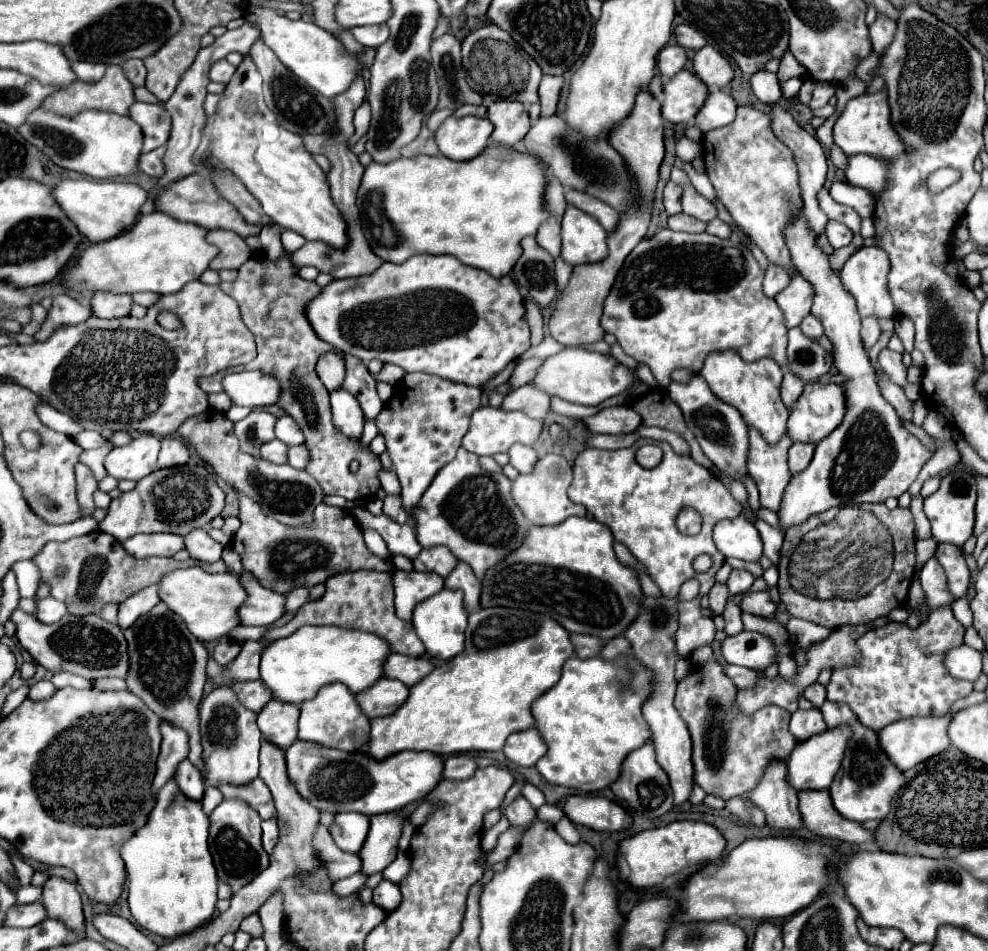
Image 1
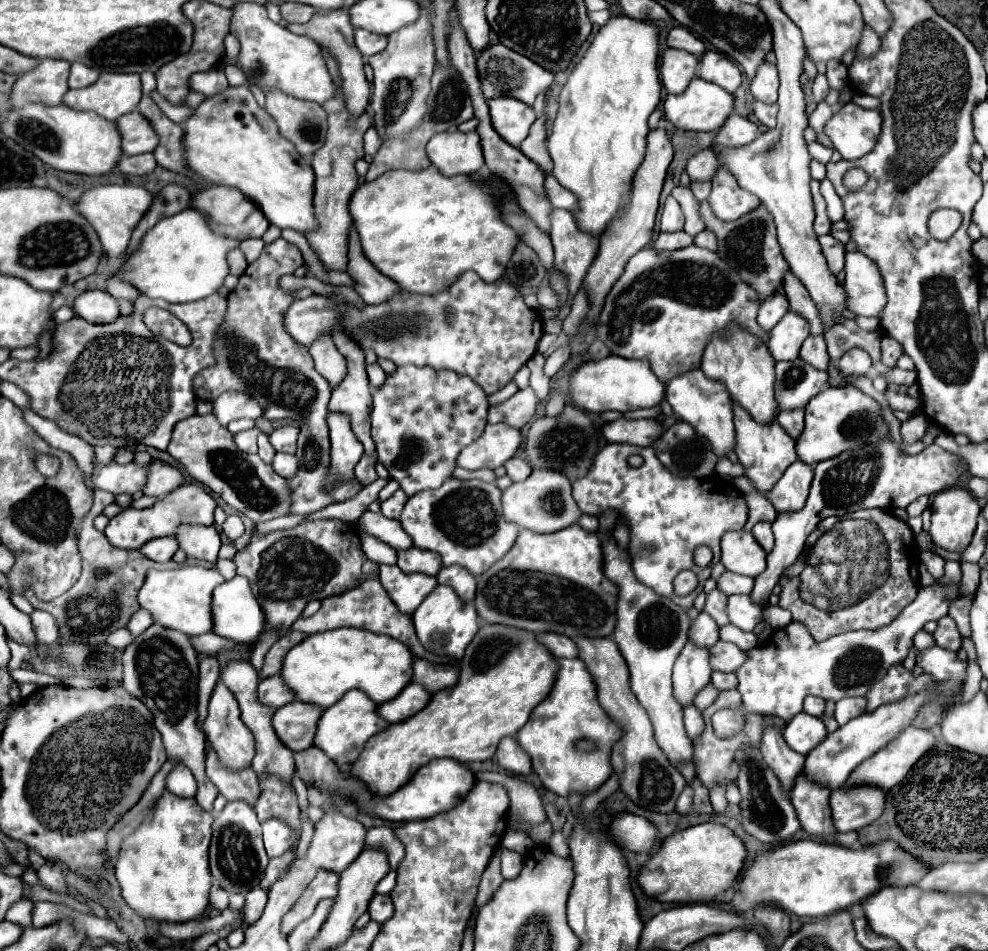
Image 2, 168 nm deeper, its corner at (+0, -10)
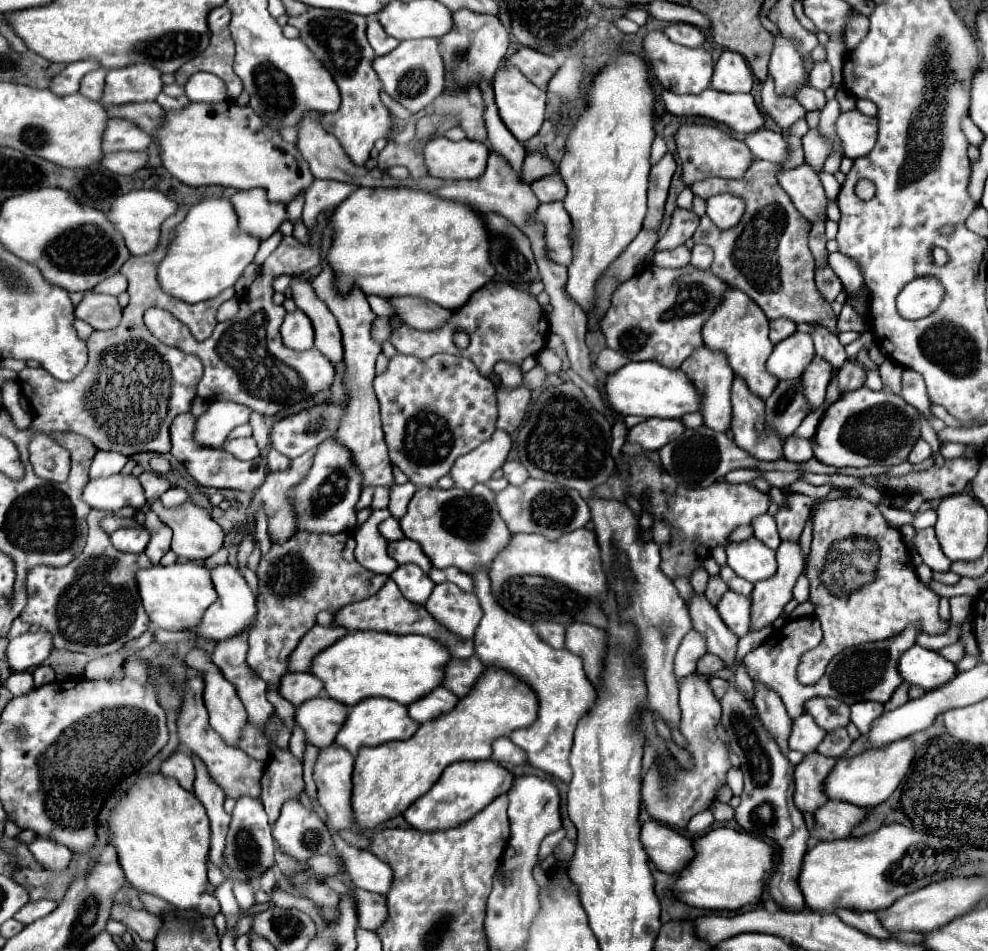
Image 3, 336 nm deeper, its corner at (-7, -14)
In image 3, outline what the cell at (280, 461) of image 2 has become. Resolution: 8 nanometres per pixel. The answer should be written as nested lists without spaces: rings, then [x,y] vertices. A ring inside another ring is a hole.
[[[270,448],[268,454],[266,454],[266,464],[268,464],[268,468],[270,468],[272,472],[276,472],[276,470],[286,470],[286,466],[290,464],[290,458],[286,458],[286,456],[278,454],[274,448]]]

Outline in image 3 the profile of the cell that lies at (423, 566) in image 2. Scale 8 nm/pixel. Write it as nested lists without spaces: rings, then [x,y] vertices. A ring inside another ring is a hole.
[[[402,538],[402,540],[392,540],[388,542],[388,554],[398,562],[398,564],[416,564],[420,566],[424,572],[428,572],[430,560],[426,558],[426,554],[422,554],[422,548],[418,546],[418,542],[410,540],[410,538]]]

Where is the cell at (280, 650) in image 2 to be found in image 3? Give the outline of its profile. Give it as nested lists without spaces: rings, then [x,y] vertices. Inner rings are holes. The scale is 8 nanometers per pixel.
[[[314,626],[310,632],[306,632],[306,636],[300,640],[298,648],[294,650],[294,656],[290,656],[290,672],[308,672],[314,658],[330,648],[336,640],[340,640],[342,636],[346,636],[348,630],[342,626]]]

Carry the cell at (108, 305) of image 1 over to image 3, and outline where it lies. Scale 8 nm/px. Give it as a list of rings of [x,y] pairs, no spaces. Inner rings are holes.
[[[86,292],[82,302],[76,306],[74,316],[88,322],[94,330],[110,330],[120,324],[122,308],[114,296]]]

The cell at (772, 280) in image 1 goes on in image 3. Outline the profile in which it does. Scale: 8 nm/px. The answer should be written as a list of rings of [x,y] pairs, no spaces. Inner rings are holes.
[[[786,318],[770,320],[770,340],[772,340],[772,344],[786,340],[794,332],[796,332],[796,324],[794,322],[790,322]]]

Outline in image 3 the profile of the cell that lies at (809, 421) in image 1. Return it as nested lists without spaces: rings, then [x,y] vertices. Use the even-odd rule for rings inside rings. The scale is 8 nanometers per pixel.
[[[862,386],[860,390],[854,390],[850,394],[844,394],[842,398],[838,398],[834,404],[828,406],[828,410],[824,412],[816,434],[814,434],[814,456],[830,466],[854,466],[854,468],[864,468],[864,466],[876,466],[876,464],[884,464],[884,466],[894,466],[894,464],[902,464],[908,460],[910,450],[914,448],[914,444],[922,438],[920,434],[920,412],[908,404],[902,396],[886,392],[886,390],[878,390],[872,392],[870,388]]]

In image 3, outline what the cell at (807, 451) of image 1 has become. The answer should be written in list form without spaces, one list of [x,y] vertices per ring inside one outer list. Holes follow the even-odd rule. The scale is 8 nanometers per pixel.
[[[790,494],[786,496],[786,504],[778,510],[776,514],[776,524],[778,524],[778,534],[782,540],[798,540],[806,520],[810,516],[812,508],[812,498],[804,494]]]

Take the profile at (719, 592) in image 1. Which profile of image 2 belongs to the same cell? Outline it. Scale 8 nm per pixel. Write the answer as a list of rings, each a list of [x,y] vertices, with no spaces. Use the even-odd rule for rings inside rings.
[[[701,612],[699,618],[691,624],[689,638],[697,646],[713,646],[719,640],[719,626],[707,612]]]

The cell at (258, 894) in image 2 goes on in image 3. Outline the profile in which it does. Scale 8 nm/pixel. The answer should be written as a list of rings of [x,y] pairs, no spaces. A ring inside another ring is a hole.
[[[272,866],[272,868],[268,868],[262,876],[260,876],[260,888],[266,892],[266,894],[270,894],[272,890],[274,890],[274,886],[276,886],[276,866]]]

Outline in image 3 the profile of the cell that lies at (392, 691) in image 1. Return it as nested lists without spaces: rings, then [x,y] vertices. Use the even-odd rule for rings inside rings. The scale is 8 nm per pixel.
[[[440,686],[436,690],[432,690],[428,696],[410,704],[408,714],[418,722],[428,722],[428,720],[434,720],[442,714],[448,714],[450,710],[454,710],[456,704],[458,704],[458,698],[454,696],[454,692]]]

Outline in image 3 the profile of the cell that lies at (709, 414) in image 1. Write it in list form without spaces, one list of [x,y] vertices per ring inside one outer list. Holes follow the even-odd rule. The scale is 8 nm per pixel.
[[[702,344],[700,348],[696,348],[692,352],[690,358],[684,360],[682,370],[692,378],[692,382],[698,386],[698,390],[702,390],[702,416],[704,416],[704,424],[712,430],[718,432],[726,432],[730,428],[730,414],[732,414],[732,406],[730,406],[730,386],[734,380],[734,372],[728,364],[728,358],[724,352],[716,352],[710,350],[706,344]]]

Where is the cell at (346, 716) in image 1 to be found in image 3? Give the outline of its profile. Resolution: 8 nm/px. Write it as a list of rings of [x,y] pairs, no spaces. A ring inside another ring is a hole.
[[[366,698],[358,702],[358,706],[352,706],[348,712],[348,720],[340,728],[336,736],[336,744],[350,750],[350,754],[356,754],[362,746],[378,746],[392,740],[406,740],[414,736],[414,732],[420,728],[420,722],[412,720],[408,716],[408,706],[402,706],[394,700],[386,698]]]

